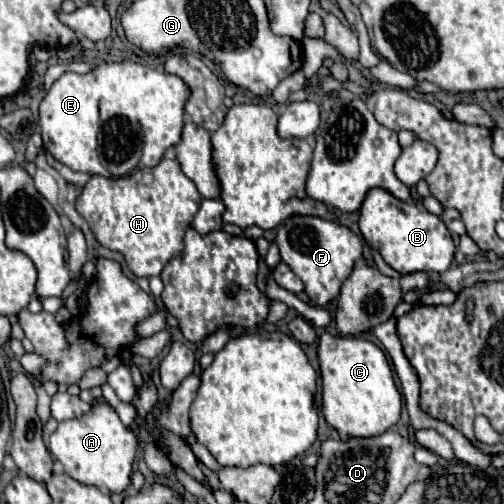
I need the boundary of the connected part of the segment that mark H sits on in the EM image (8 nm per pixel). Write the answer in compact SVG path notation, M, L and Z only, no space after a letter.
M163 158L157 166L123 178L91 176L77 198L77 212L87 220L99 244L121 252L135 276L149 278L159 276L163 266L183 250L183 236L199 202L201 194L181 172L179 162Z

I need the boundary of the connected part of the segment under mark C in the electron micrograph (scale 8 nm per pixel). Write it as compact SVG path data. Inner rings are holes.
M323 332L319 338L319 366L323 378L323 416L339 434L369 438L397 424L401 416L401 394L379 346L363 338L343 338Z

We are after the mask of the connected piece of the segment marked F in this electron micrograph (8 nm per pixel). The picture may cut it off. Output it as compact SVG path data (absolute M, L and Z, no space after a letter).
M293 216L289 220L285 220L283 226L277 228L277 238L275 238L279 250L281 250L281 260L285 264L289 264L289 268L303 280L305 284L305 294L311 298L313 304L317 306L325 306L331 300L335 300L341 292L341 284L343 280L353 272L355 262L361 258L363 254L363 244L361 238L355 236L353 230L349 230L347 226L339 226L337 222L329 222L317 216Z

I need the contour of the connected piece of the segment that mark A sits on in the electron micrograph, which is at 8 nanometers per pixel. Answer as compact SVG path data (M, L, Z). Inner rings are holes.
M105 402L93 404L91 412L81 418L59 422L57 430L49 436L49 452L63 464L67 476L81 484L107 488L117 494L129 486L137 446L137 436L121 424L117 412Z

